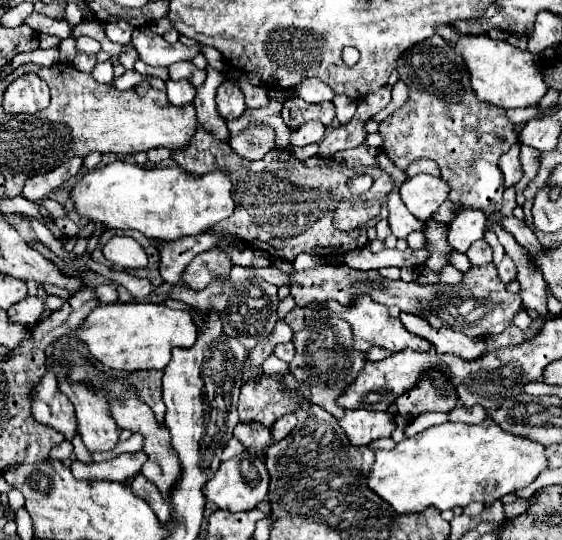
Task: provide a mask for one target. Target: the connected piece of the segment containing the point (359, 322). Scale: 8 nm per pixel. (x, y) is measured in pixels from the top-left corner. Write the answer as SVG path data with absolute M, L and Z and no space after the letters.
M360 296L354 306L342 314L344 320L350 322L352 326L352 332L354 332L354 348L358 348L360 352L368 352L370 346L380 346L380 348L386 348L390 352L400 352L404 348L412 348L412 350L430 350L432 348L432 342L416 336L416 334L410 334L404 324L400 322L400 318L392 318L386 310L386 306L374 302L370 296Z

